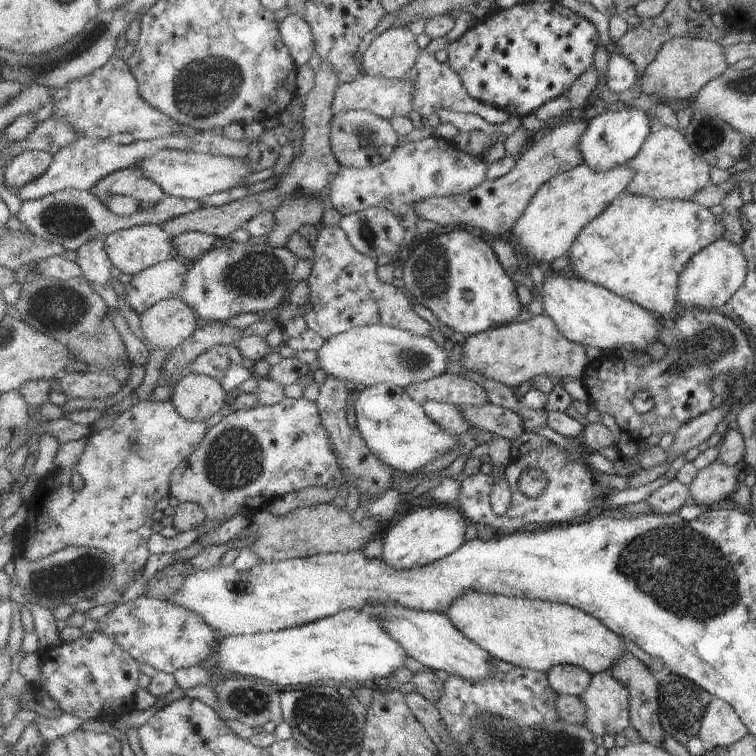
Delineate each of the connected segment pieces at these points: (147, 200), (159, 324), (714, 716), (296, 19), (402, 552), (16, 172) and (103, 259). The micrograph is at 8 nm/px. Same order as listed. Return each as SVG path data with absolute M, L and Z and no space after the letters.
M141 168L123 169L99 180L90 191L98 196L103 204L109 204L109 196L130 196L141 202L144 207L159 204L167 194L153 180L143 176Z
M181 297L162 300L139 318L141 320L140 328L147 342L153 346L154 350L161 348L166 352L179 348L185 340L189 340L195 334L200 322L195 310L187 302L183 302Z
M709 697L696 735L703 742L704 749L710 751L717 747L726 747L746 734L746 728L731 706L721 699Z
M288 14L279 23L283 42L289 47L291 58L293 58L295 64L298 67L309 64L308 62L316 50L313 30L311 30L307 19L301 18L297 14Z
M447 504L441 505L427 505L420 506L417 511L413 511L405 516L401 517L393 526L391 526L385 533L383 538L383 544L385 550L383 550L383 562L395 570L413 570L414 568L423 568L429 564L433 564L453 552L457 552L465 541L465 530L469 526L467 518L462 516L462 513L458 508L447 506Z
M25 151L5 168L4 183L14 191L43 176L53 162L54 154L45 151Z
M105 236L91 240L81 246L75 260L87 274L87 278L99 286L109 286L111 279L114 278L111 276L114 264L107 254L105 245Z

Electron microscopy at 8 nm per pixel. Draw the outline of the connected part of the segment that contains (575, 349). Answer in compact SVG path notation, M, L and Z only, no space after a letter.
M547 314L532 316L527 322L511 322L501 328L493 328L481 334L468 336L462 345L459 365L467 370L501 382L516 389L527 380L539 375L550 377L568 377L582 379L591 363L587 356L587 347L567 340L558 325Z

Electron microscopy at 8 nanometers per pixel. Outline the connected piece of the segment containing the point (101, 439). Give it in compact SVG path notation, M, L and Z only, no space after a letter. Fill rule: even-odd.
M172 400L163 402L141 401L134 404L128 411L119 415L111 427L95 430L89 436L89 444L83 456L79 458L79 464L75 466L75 472L84 481L83 488L74 490L71 486L71 474L69 472L55 472L51 470L44 479L40 480L35 493L25 502L23 520L25 525L24 557L29 560L39 560L48 557L70 546L95 547L105 551L113 566L115 574L111 584L94 598L98 604L113 604L123 600L125 588L131 584L136 575L141 575L145 570L147 560L151 558L148 547L153 532L153 512L157 502L170 496L170 477L175 473L183 461L195 454L203 439L206 438L207 424L187 420L175 410Z

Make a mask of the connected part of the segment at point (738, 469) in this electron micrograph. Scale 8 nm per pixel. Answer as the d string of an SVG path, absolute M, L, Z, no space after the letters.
M716 460L696 472L687 486L689 501L708 508L733 494L736 482L742 476L743 466L727 466Z

